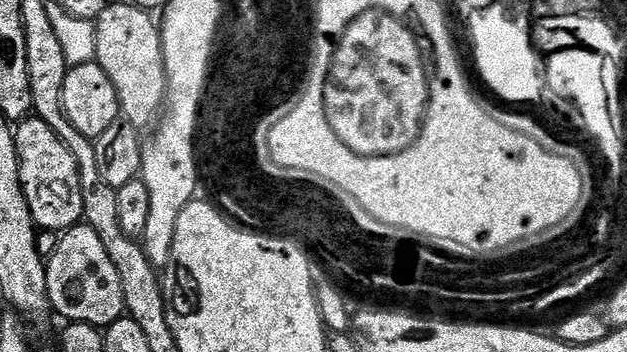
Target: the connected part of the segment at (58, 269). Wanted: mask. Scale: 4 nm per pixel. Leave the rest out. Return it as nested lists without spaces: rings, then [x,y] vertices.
[[[82,222],[76,228],[70,228],[57,241],[55,254],[47,257],[45,265],[47,274],[47,294],[54,313],[58,312],[65,322],[87,322],[99,329],[106,329],[116,320],[126,315],[123,286],[119,282],[119,270],[111,263],[107,250],[103,250],[103,242],[99,242],[99,234]]]

